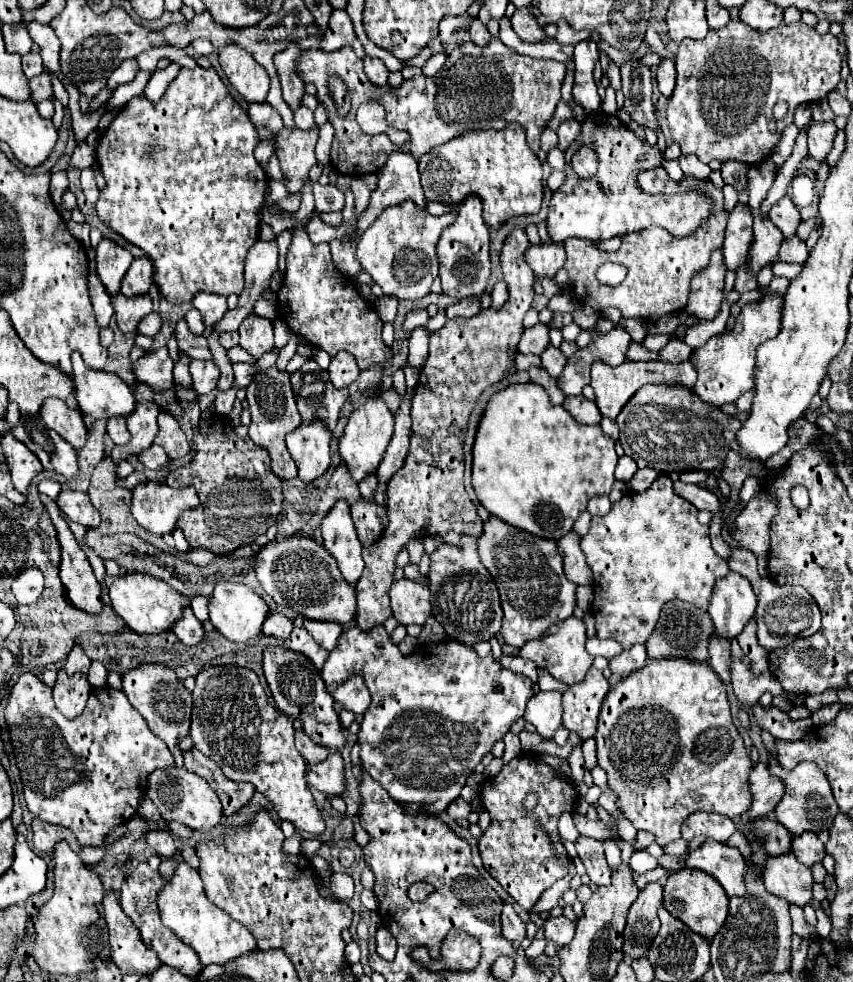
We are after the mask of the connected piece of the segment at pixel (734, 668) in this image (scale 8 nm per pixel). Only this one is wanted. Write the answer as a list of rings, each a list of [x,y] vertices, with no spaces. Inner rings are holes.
[[[732,658],[732,662],[730,662],[730,680],[732,680],[736,698],[742,704],[750,704],[750,706],[754,702],[758,702],[766,690],[782,690],[780,682],[770,672],[764,672],[762,676],[754,678],[754,674],[750,674],[748,666],[736,658]]]

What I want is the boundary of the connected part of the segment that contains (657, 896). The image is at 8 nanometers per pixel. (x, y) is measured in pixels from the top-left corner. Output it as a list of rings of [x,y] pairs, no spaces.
[[[650,882],[628,910],[624,930],[624,954],[630,958],[646,956],[652,940],[660,930],[658,908],[662,906],[662,884]]]

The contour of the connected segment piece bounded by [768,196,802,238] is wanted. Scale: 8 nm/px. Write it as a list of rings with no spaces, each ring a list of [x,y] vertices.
[[[784,196],[784,198],[770,210],[768,218],[782,230],[784,238],[794,236],[794,234],[796,234],[796,228],[798,228],[798,224],[800,224],[800,220],[802,220],[802,218],[800,218],[800,212],[798,212],[798,208],[796,208],[796,204],[794,204],[788,196]]]

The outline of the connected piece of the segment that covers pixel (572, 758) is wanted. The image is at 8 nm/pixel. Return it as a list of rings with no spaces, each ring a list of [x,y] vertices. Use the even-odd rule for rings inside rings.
[[[579,743],[575,746],[567,758],[568,764],[570,764],[570,768],[572,768],[572,778],[574,778],[576,782],[580,782],[580,780],[584,778],[584,756],[581,745],[582,743]]]

